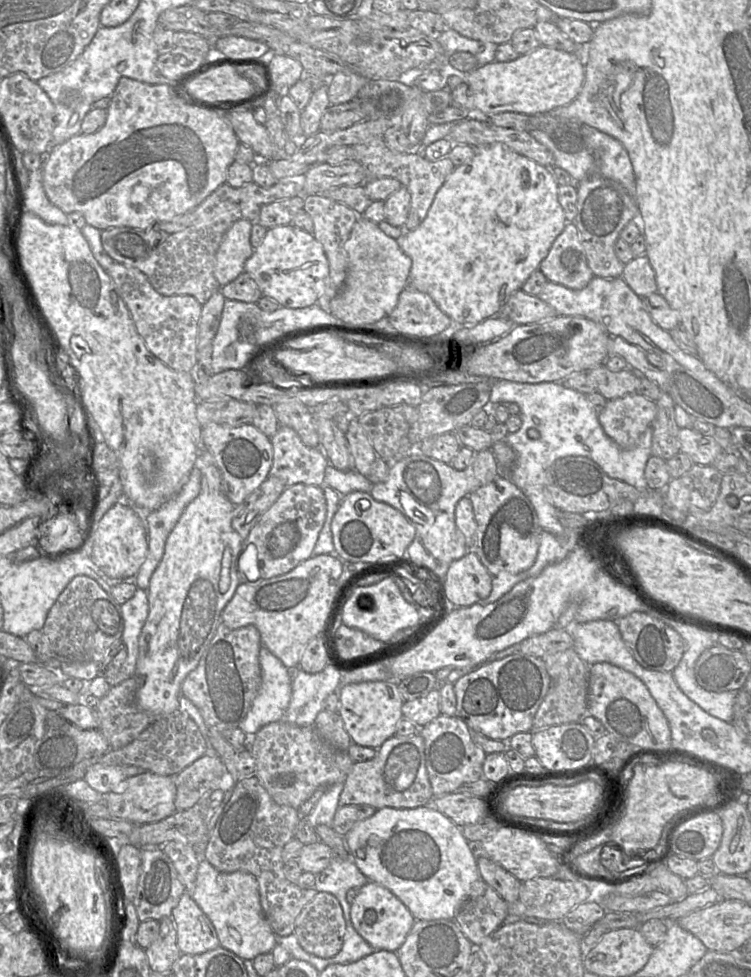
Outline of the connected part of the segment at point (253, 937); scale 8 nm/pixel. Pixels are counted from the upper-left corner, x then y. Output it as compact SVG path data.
M202 860L196 874L193 900L213 924L220 946L243 960L269 953L275 947L275 933L268 923L260 904L259 884L249 872L220 872L207 860Z

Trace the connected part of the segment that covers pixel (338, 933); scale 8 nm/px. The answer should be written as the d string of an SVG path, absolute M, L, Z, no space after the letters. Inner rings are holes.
M318 892L298 915L294 934L300 946L321 958L338 954L344 943L346 922L339 900L328 892Z

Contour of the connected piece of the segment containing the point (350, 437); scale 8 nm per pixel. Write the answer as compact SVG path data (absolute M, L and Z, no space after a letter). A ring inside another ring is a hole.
M351 416L345 436L353 459L353 469L368 476L371 466L378 456L357 417Z

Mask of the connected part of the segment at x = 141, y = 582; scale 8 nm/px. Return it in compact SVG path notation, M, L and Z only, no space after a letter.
M196 466L192 469L188 482L181 491L164 503L159 509L151 511L147 518L148 553L146 560L136 574L136 586L147 590L150 579L160 563L167 538L185 508L201 492L201 471Z

